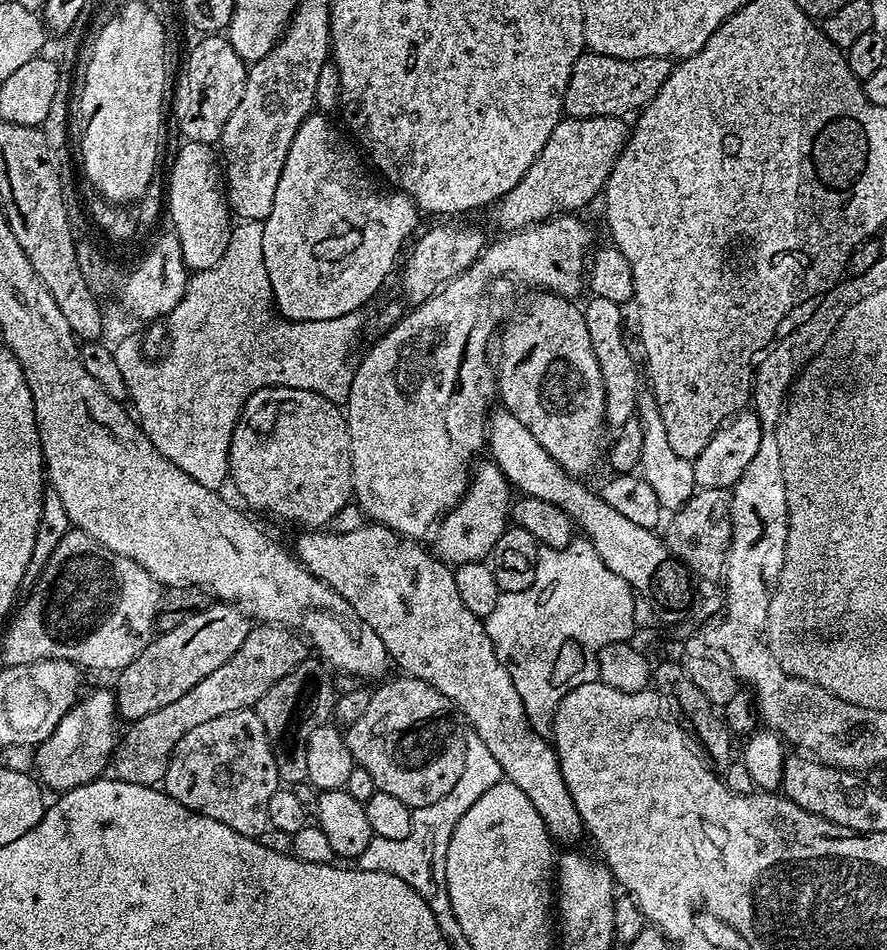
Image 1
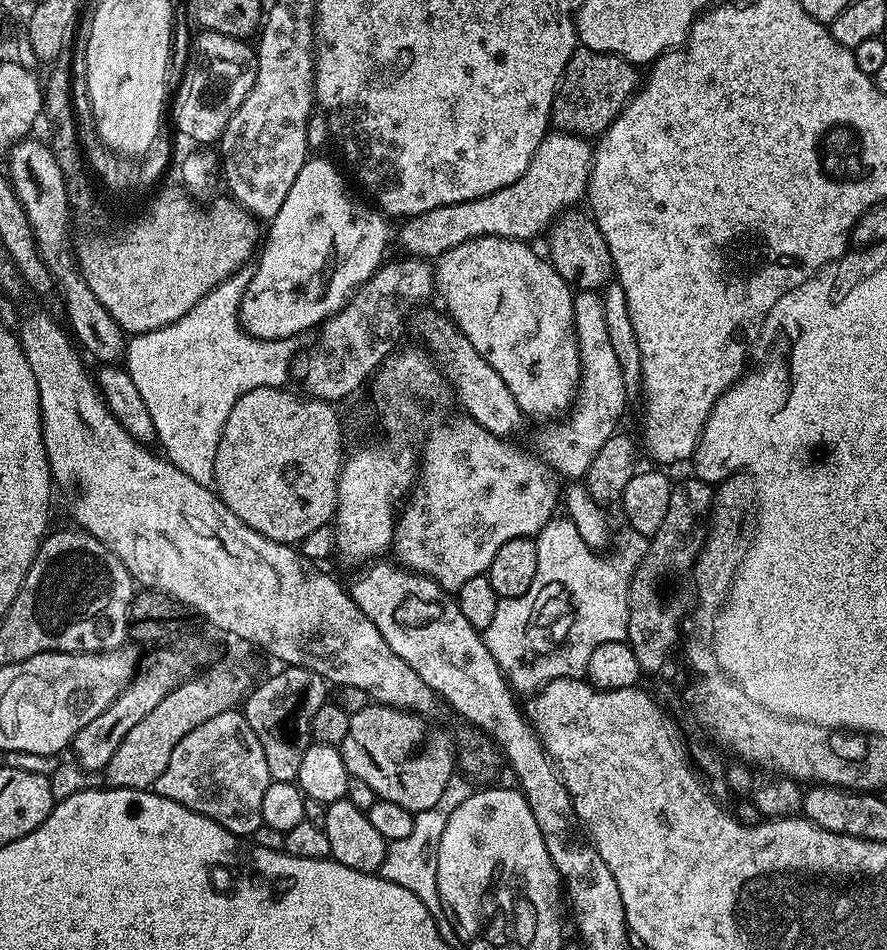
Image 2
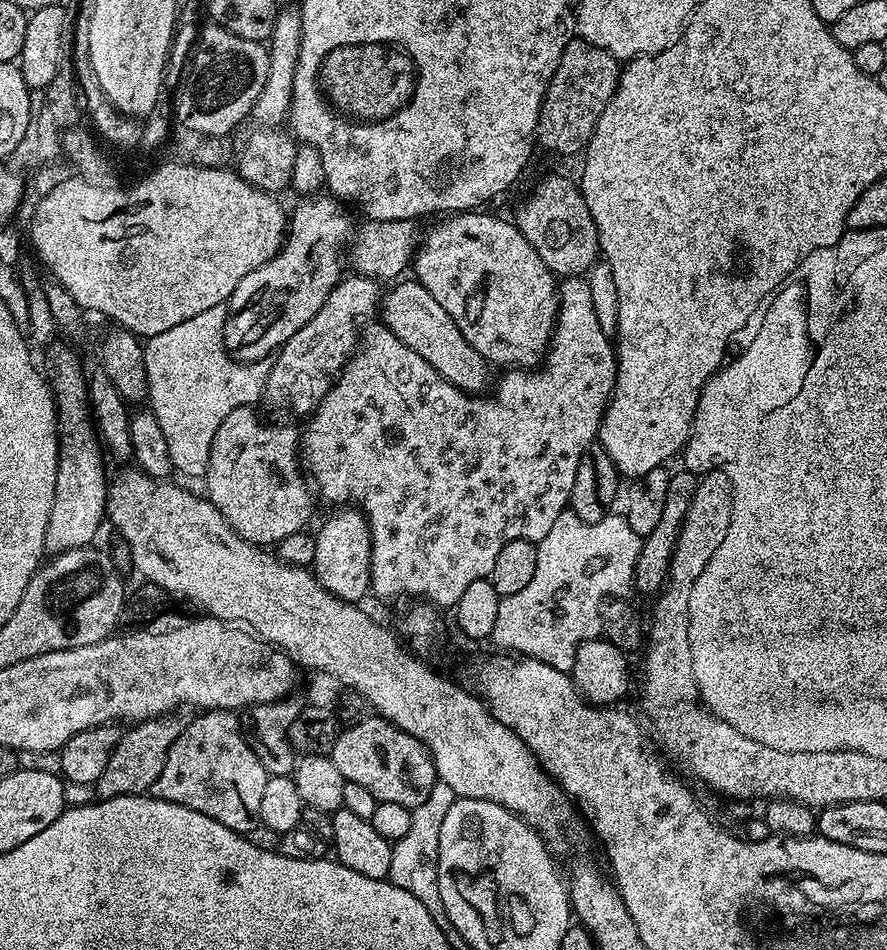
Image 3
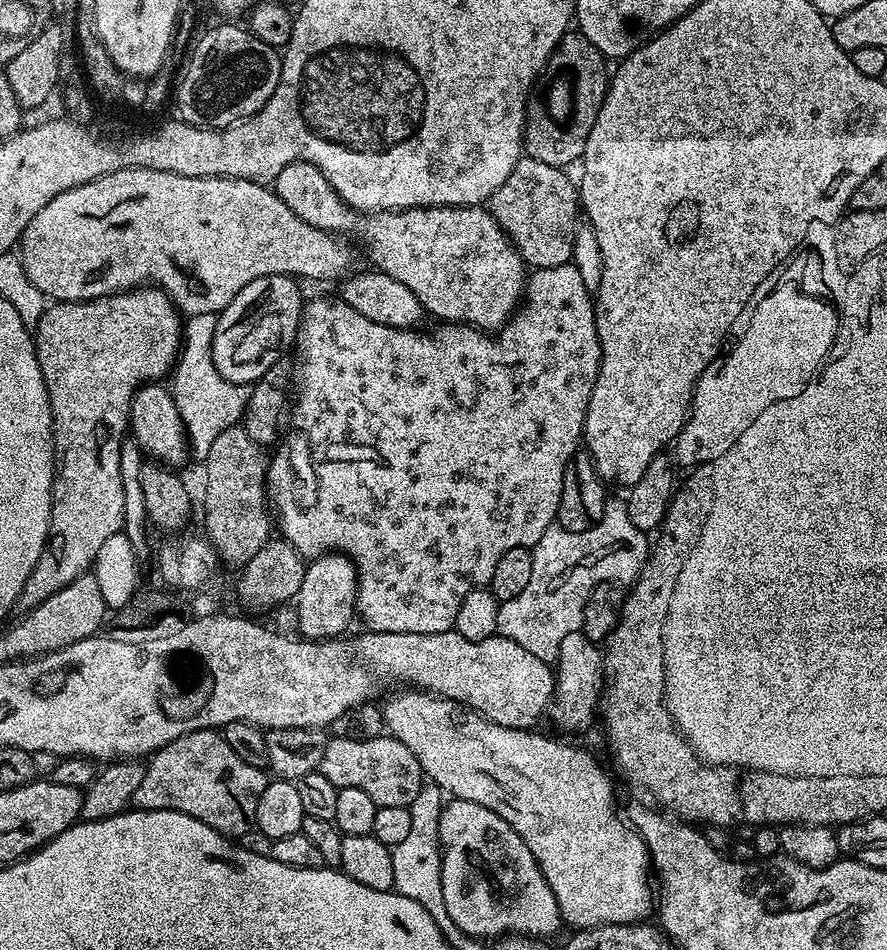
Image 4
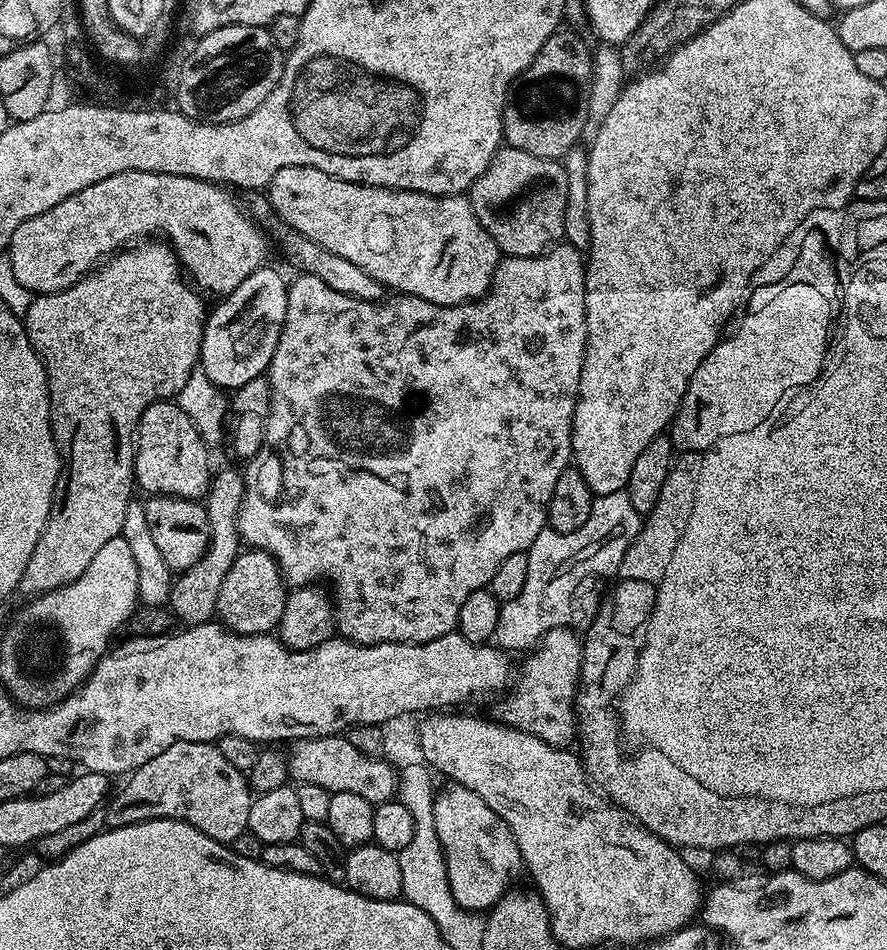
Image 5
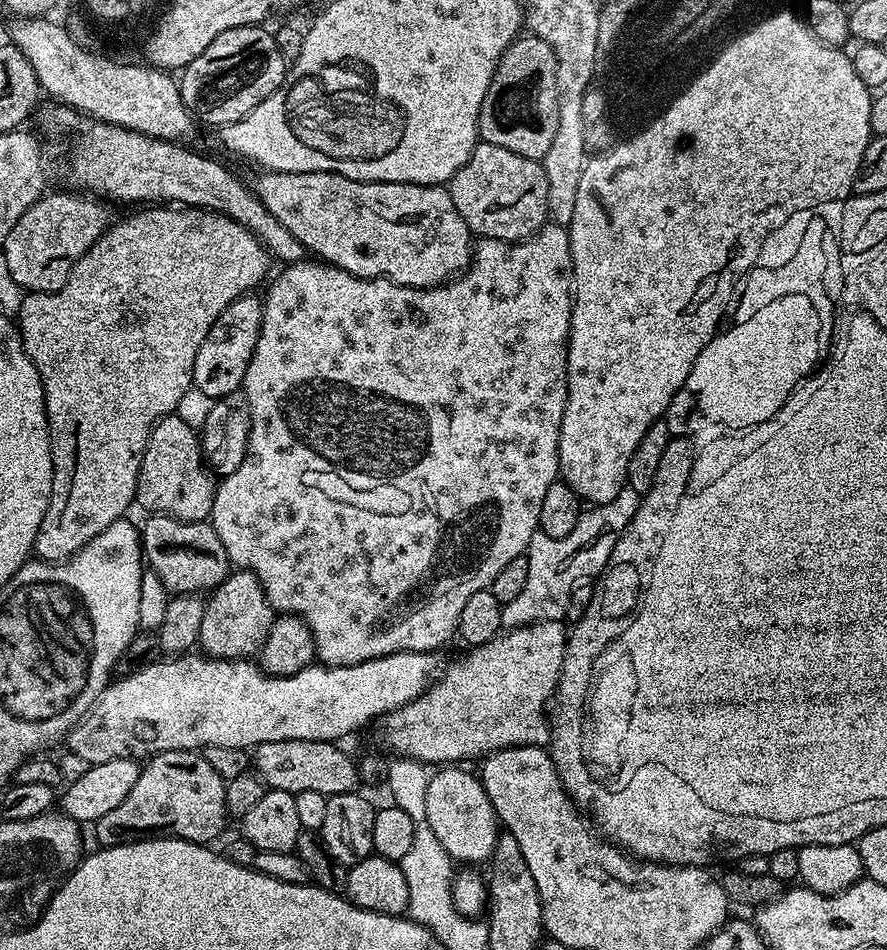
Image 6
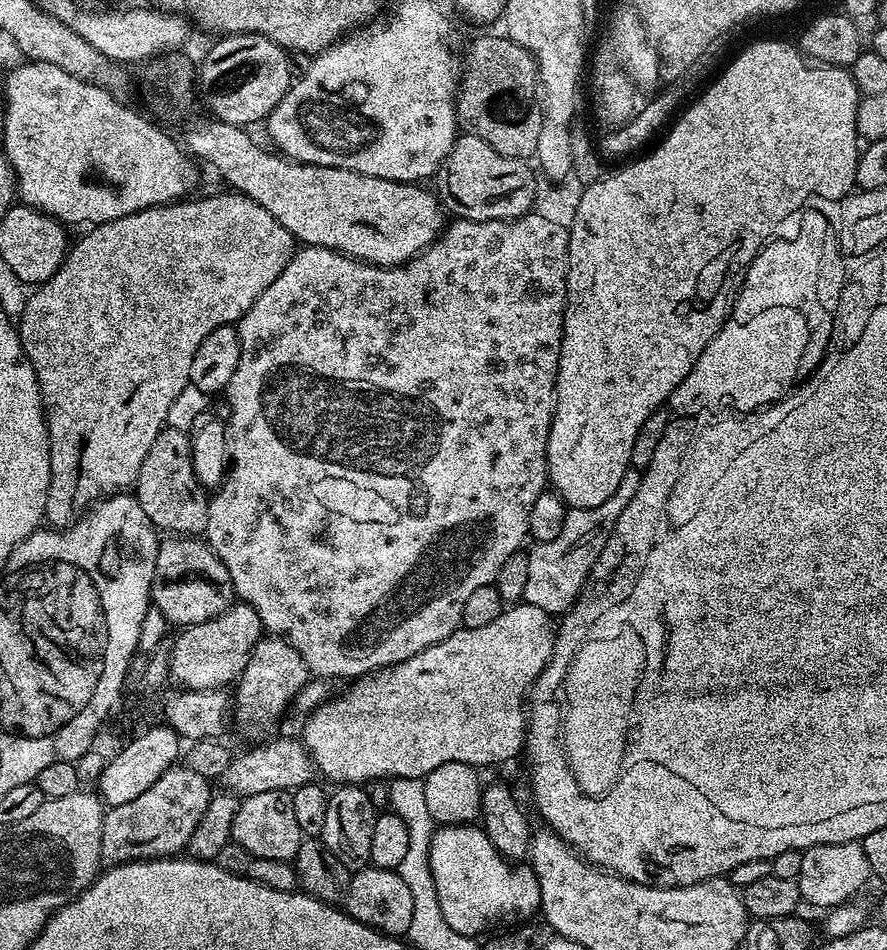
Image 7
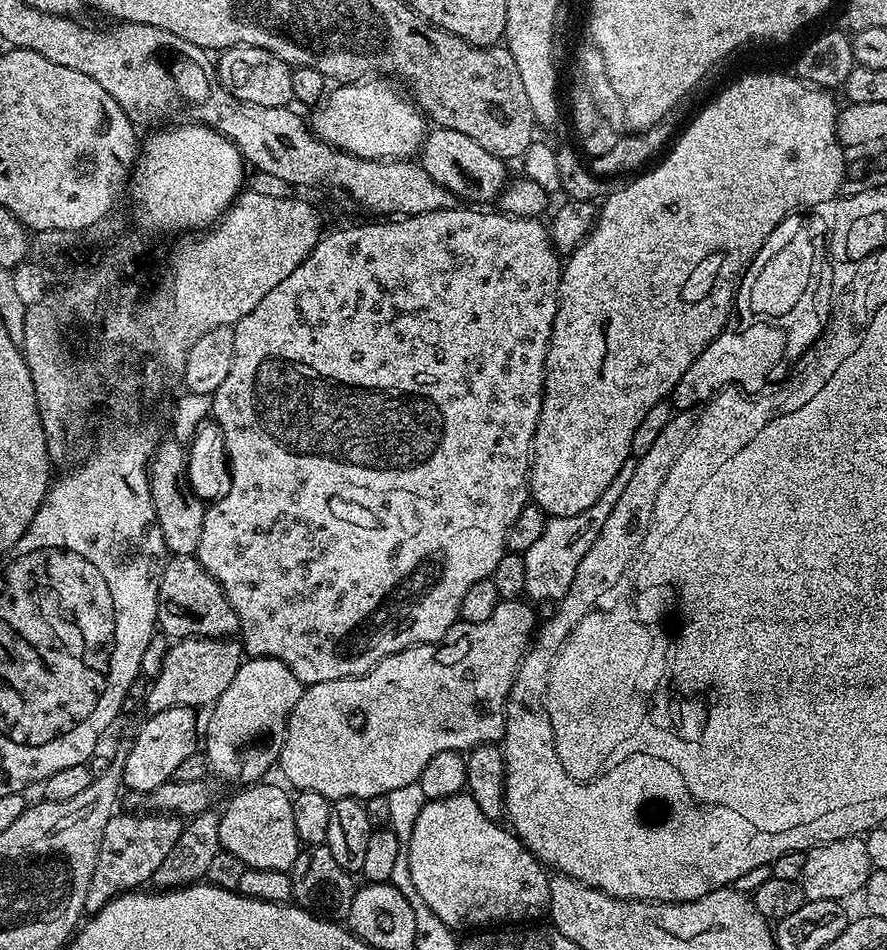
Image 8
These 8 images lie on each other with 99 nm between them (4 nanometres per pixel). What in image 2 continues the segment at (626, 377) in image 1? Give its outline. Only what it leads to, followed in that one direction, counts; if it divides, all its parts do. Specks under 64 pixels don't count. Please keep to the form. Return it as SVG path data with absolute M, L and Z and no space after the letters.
M599 291L575 293L572 305L580 347L580 390L566 419L553 423L553 428L540 440L540 452L545 462L554 471L569 476L567 479L572 482L579 481L588 471L592 456L602 448L602 442L617 435L619 428L616 427L624 416L624 407L630 403L628 391L622 382L618 358L606 335L606 314L602 310L600 297Z

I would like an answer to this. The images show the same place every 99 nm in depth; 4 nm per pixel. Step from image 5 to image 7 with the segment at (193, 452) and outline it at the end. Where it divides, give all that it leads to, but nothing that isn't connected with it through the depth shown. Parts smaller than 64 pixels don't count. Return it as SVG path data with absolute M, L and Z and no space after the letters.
M167 426L160 431L158 438L154 438L149 452L146 453L146 458L142 462L142 470L138 470L138 478L134 485L134 495L136 501L142 506L142 511L146 514L146 518L150 518L150 522L161 533L174 536L191 536L193 538L199 537L204 533L206 522L208 521L208 501L210 496L194 474L192 441L189 433L182 430L174 430Z

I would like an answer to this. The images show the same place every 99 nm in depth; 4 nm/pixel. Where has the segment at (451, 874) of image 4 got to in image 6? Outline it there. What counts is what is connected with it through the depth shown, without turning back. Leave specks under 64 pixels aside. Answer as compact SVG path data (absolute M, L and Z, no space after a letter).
M440 766L432 772L430 786L426 786L426 822L430 822L430 830L446 846L446 854L450 854L453 861L460 860L464 866L478 866L483 862L491 861L492 851L496 846L498 835L498 821L496 811L482 786L479 775L475 771L467 772L464 766Z

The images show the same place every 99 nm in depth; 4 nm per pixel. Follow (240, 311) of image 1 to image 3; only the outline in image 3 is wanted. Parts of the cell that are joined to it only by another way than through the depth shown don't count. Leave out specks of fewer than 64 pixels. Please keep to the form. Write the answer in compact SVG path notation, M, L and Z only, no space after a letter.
M223 304L210 306L210 310L202 310L202 314L194 314L194 318L186 318L186 322L178 322L178 326L170 326L170 330L162 330L162 334L147 337L144 349L144 365L148 379L147 401L150 410L156 415L158 426L162 426L162 434L166 434L166 446L170 446L172 467L184 476L203 477L208 471L210 462L210 446L214 442L214 434L218 434L218 426L230 415L230 410L238 410L245 406L255 405L264 395L264 387L268 384L267 359L245 362L237 360L228 347L224 345L224 327L228 321L228 309Z

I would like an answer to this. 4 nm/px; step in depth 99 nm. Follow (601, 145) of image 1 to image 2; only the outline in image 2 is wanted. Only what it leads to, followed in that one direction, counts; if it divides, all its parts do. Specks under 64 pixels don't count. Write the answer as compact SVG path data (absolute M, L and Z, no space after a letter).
M549 131L518 182L510 182L510 186L502 186L502 190L494 190L494 194L482 198L434 206L434 210L407 217L401 223L404 225L400 228L400 244L409 257L438 258L446 250L479 236L535 241L539 232L547 233L557 216L585 199L593 151L593 145L585 137Z

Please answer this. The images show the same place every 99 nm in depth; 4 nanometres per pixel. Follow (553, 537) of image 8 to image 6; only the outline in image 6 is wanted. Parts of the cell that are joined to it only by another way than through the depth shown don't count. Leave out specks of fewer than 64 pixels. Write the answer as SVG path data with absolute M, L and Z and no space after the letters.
M625 486L618 498L581 511L578 526L574 526L566 538L550 538L545 532L537 530L530 538L526 553L530 566L526 587L522 589L522 594L518 594L518 598L514 598L514 602L504 605L504 628L521 628L542 620L563 621L572 604L572 587L583 576L595 577L607 569L608 560L616 550L615 534L623 532L632 521L641 499L641 493Z

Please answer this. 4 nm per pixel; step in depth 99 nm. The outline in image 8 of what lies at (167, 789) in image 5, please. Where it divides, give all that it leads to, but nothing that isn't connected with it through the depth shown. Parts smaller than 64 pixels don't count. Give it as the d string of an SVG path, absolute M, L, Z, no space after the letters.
M113 814L102 833L94 878L90 878L90 890L86 890L85 913L97 912L123 892L143 889L151 881L154 870L166 859L166 854L170 854L174 842L178 842L178 834L182 834L185 826L185 821L176 814L120 815Z

